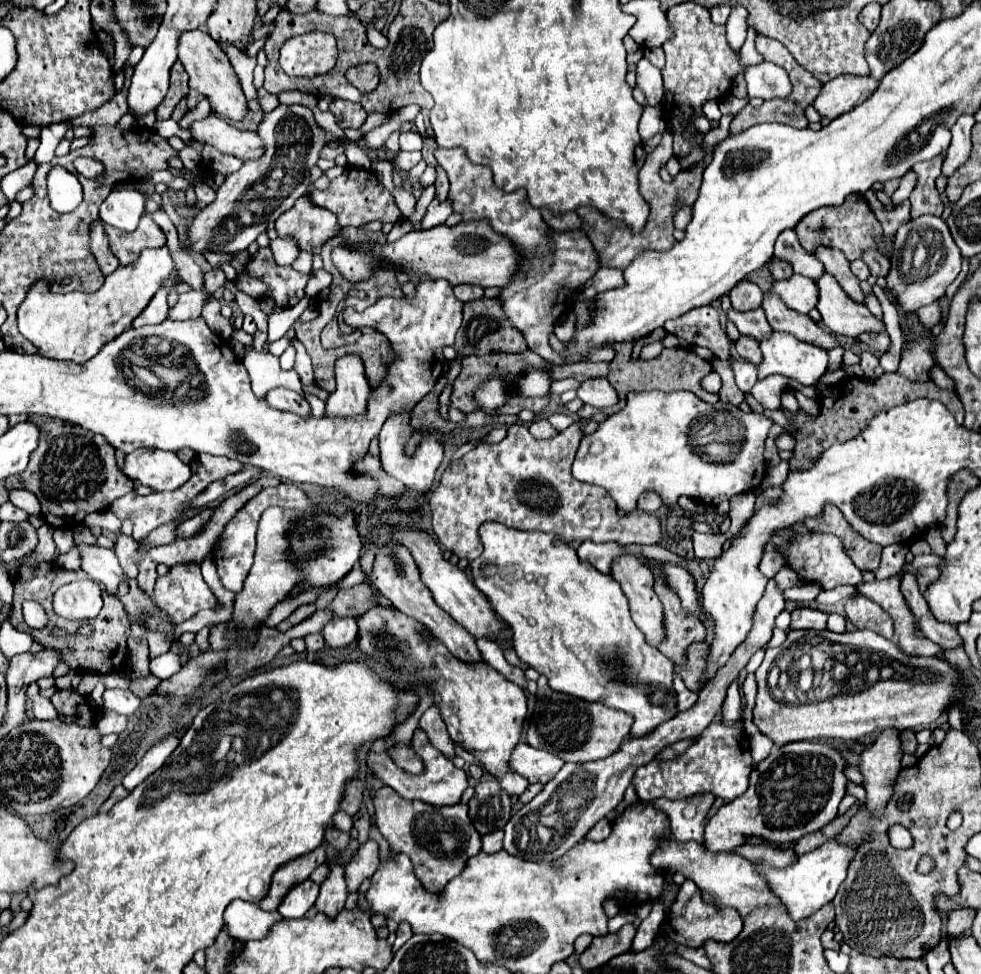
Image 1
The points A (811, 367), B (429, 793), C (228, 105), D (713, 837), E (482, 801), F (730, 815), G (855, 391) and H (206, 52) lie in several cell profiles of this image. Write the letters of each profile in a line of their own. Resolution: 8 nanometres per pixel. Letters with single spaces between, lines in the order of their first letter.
A
B
C H
D F
E
G

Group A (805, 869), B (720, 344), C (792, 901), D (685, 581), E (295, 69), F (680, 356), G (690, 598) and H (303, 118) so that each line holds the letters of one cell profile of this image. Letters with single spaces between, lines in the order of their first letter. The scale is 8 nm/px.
A C
B
D G
E
F
H

